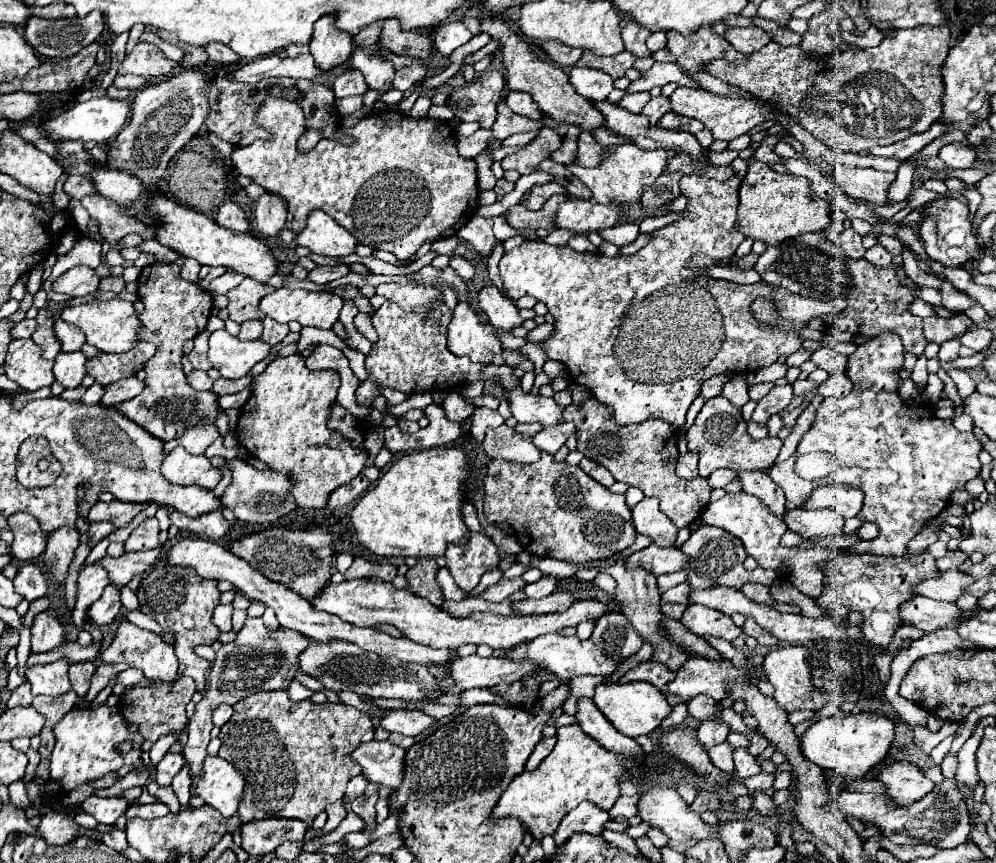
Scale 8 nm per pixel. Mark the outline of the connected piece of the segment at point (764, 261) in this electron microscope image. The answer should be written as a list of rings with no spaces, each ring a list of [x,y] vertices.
[[[807,232],[791,240],[767,246],[767,250],[755,262],[755,272],[761,274],[763,282],[773,288],[785,288],[791,294],[809,296],[817,300],[833,300],[837,296],[847,298],[847,308],[823,316],[827,324],[837,326],[843,332],[855,336],[877,336],[881,332],[895,332],[903,338],[905,352],[921,356],[929,344],[921,330],[921,318],[911,314],[911,304],[917,300],[919,286],[903,272],[903,266],[879,268],[869,260],[847,258],[841,246],[831,244],[825,232]]]

